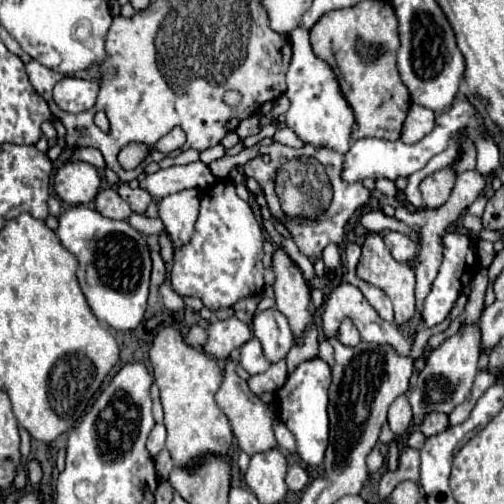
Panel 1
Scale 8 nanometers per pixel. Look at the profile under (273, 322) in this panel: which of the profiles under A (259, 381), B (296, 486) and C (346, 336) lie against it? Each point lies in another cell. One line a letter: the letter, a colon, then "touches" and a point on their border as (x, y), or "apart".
A: touches (278, 360)
B: apart
C: apart

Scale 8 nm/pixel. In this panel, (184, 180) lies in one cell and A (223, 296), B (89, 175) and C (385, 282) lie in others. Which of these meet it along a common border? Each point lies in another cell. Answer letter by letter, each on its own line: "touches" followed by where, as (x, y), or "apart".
A: touches (209, 186)
B: apart
C: apart

